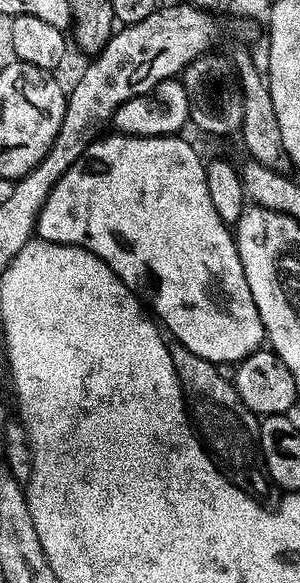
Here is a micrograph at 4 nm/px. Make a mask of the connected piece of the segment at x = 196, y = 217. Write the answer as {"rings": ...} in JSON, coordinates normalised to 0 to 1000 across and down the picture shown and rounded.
{"rings":[[[597,230],[580,233],[367,232],[307,240],[300,250],[270,264],[270,271],[257,271],[257,278],[243,278],[243,285],[230,285],[217,292],[217,298],[183,314],[163,340],[143,350],[143,358],[130,364],[127,410],[190,415],[193,419],[240,419],[323,436],[323,443],[347,446],[377,463],[377,470],[390,470],[390,477],[403,477],[417,492],[447,497],[487,516],[500,533],[523,544],[527,554],[560,571],[570,568],[593,588],[617,592],[643,607],[700,617],[707,624],[747,628],[743,624],[773,623],[770,626],[780,626],[820,611],[840,611],[847,604],[867,602],[883,590],[870,539],[857,539],[843,504],[823,489],[817,463],[803,456],[803,443],[783,420],[773,393],[750,381],[737,381],[737,374],[723,374],[723,360],[710,360],[710,346],[697,340],[680,269],[663,269],[650,262],[647,250],[630,242],[607,240],[613,235]]]}

